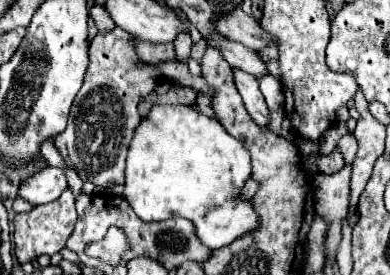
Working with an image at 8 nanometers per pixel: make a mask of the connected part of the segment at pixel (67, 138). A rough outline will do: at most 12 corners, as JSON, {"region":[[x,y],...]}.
{"region":[[124,29],[90,67],[54,139],[80,179],[124,183],[138,103],[158,69]]}

